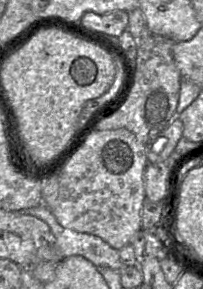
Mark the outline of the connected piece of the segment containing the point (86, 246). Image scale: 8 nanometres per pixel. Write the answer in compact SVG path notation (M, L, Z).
M41 204L17 212L32 215L48 225L56 239L61 259L70 256L82 256L95 267L107 267L116 271L120 271L124 266L118 250L112 248L104 240L95 235L62 227L46 205Z

